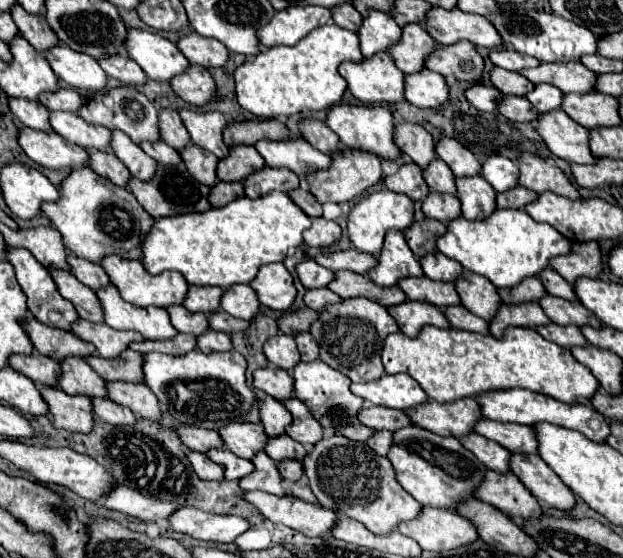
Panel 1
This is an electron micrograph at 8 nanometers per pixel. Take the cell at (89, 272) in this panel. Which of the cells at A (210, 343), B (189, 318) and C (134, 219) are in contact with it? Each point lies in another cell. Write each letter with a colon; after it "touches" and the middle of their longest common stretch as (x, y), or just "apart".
A: apart
B: apart
C: touches (83, 258)

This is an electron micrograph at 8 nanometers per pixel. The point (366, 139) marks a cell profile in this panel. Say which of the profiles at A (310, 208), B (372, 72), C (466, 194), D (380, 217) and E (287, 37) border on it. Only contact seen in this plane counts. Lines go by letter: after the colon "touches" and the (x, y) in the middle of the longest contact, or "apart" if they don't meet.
A: apart
B: touches (376, 104)
C: apart
D: apart
E: apart

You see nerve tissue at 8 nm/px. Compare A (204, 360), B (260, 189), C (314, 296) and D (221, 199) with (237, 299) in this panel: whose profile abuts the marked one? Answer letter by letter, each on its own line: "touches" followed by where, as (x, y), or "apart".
A: apart
B: apart
C: apart
D: apart

